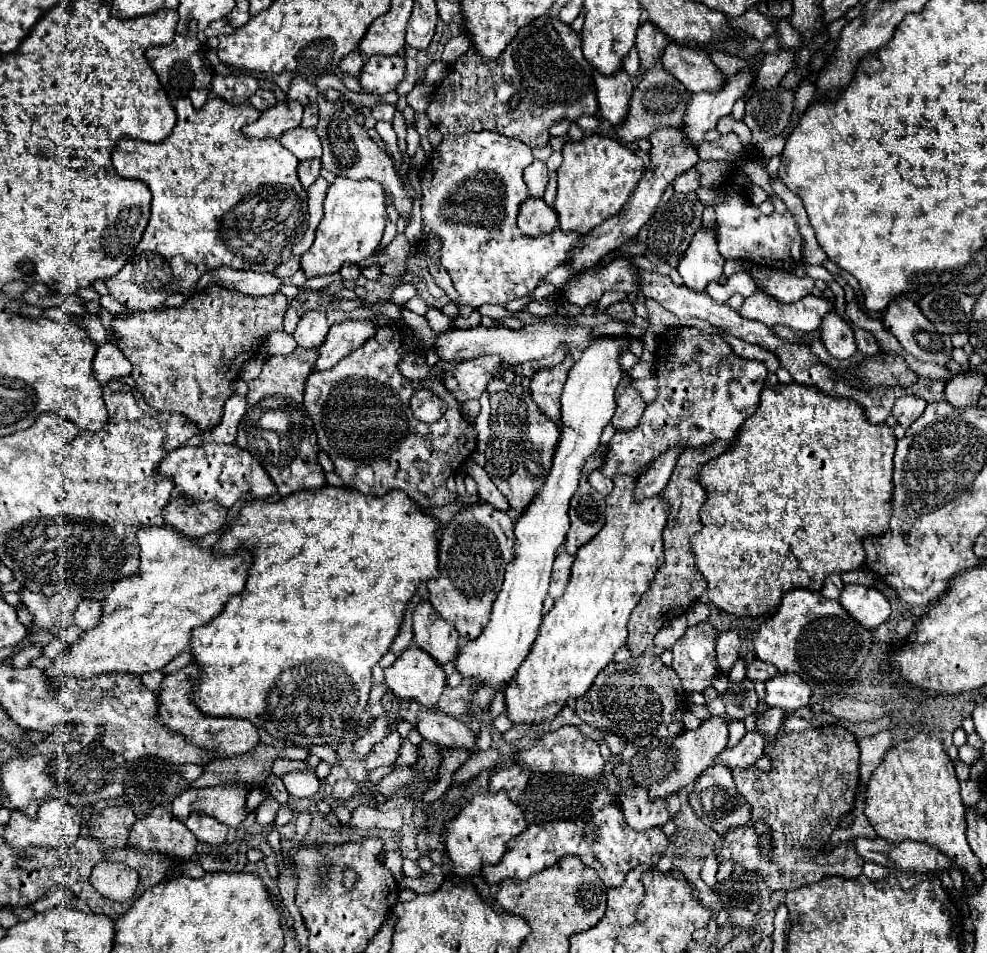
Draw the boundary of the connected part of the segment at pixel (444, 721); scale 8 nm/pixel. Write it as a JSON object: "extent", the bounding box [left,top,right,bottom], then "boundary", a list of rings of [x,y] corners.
{"extent":[416,711,478,751],"boundary":[[[432,711],[420,713],[416,729],[426,741],[434,741],[442,749],[474,751],[478,743],[478,735],[468,725],[450,715],[440,715]]]}

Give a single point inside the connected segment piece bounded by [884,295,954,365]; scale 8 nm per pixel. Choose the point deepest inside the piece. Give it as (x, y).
(904, 320)

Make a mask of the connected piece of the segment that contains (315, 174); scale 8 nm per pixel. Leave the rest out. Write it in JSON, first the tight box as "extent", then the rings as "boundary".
{"extent":[298,159,320,189],"boundary":[[[306,159],[298,165],[298,177],[300,177],[300,183],[304,185],[304,189],[308,189],[318,177],[320,177],[320,161],[318,159]]]}

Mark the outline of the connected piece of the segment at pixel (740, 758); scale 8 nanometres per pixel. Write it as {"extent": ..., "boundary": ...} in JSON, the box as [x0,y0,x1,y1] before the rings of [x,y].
{"extent":[718,731,764,769],"boundary":[[[756,731],[746,733],[746,737],[732,749],[724,749],[718,761],[730,769],[754,765],[764,755],[764,737]]]}

